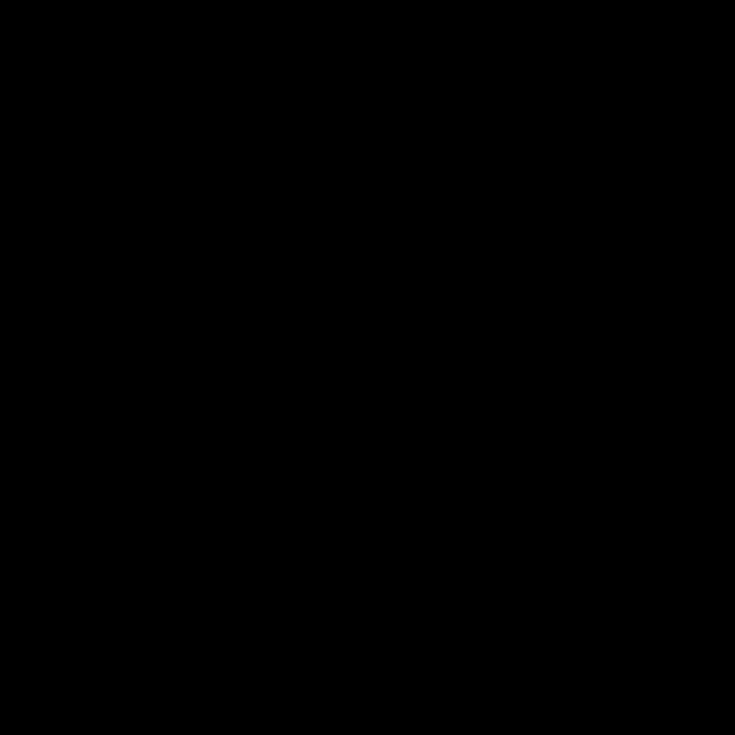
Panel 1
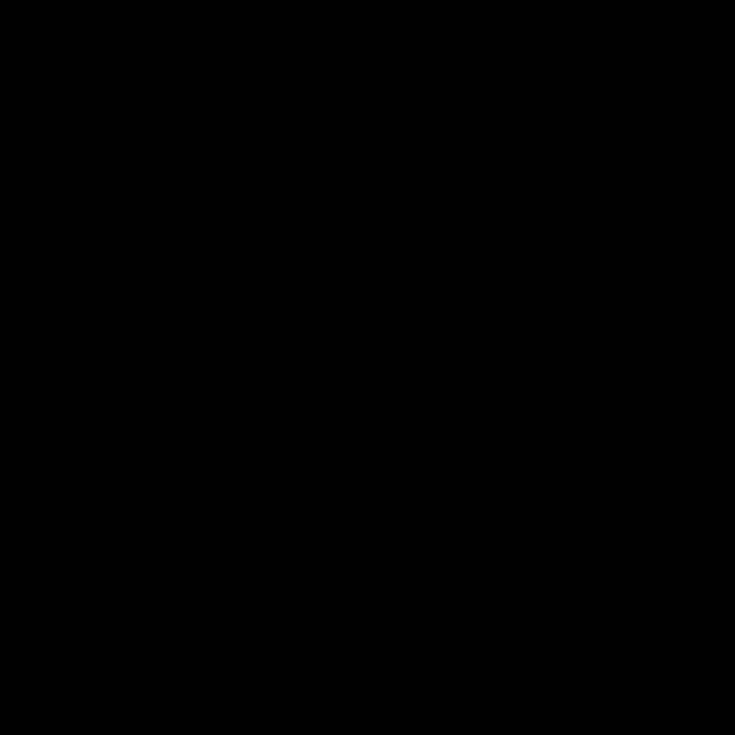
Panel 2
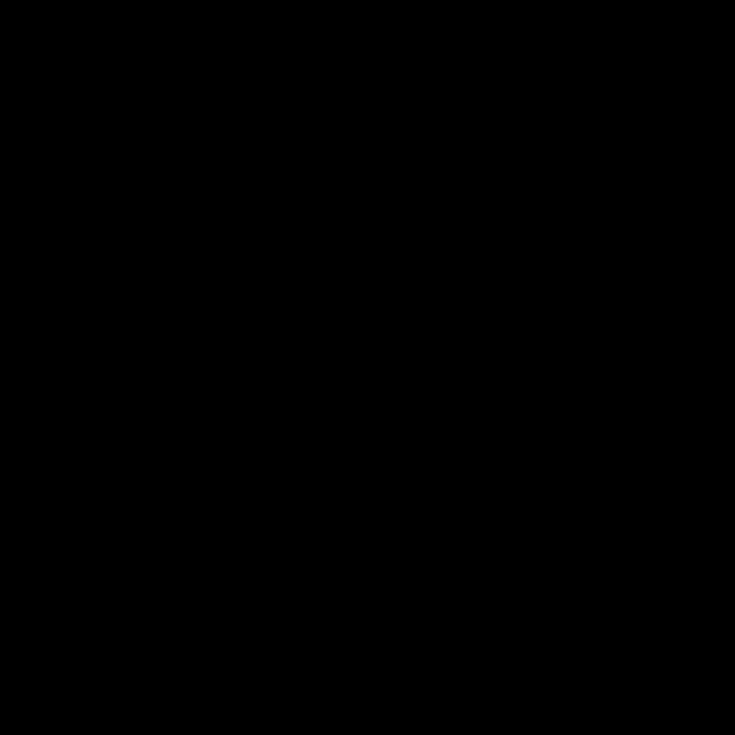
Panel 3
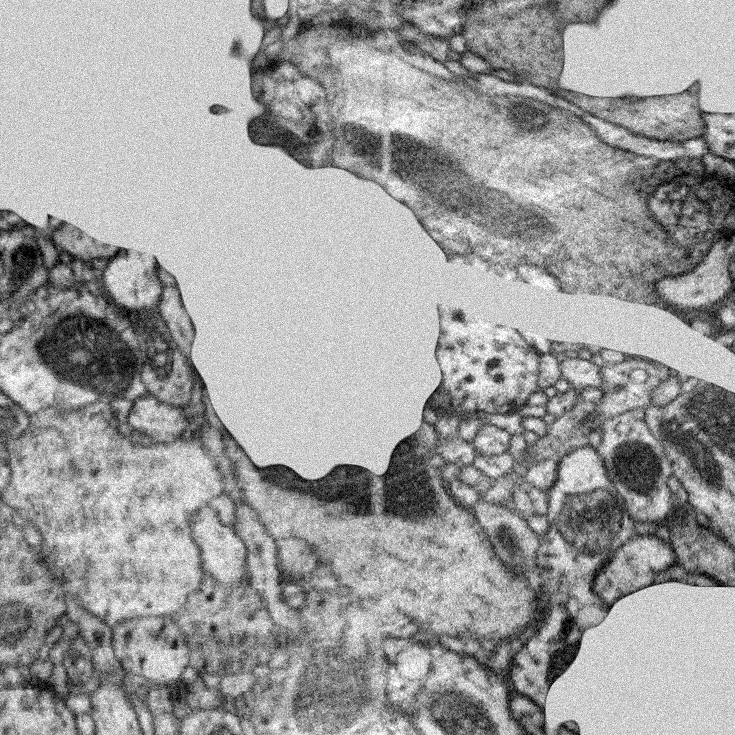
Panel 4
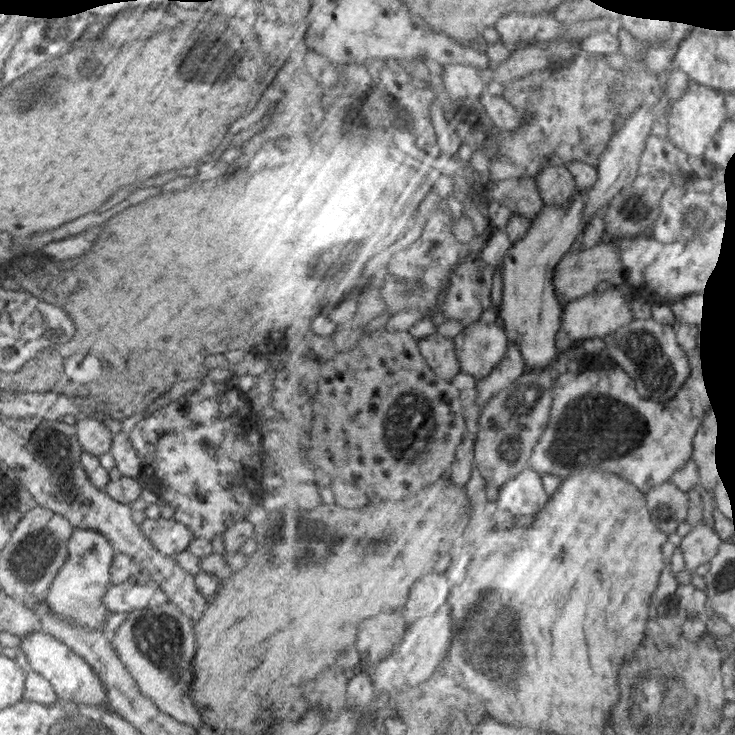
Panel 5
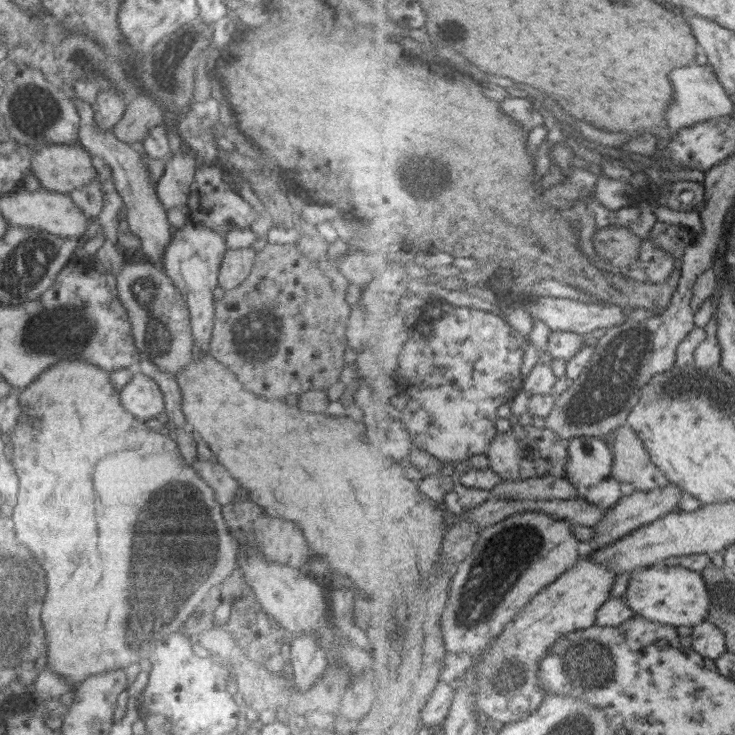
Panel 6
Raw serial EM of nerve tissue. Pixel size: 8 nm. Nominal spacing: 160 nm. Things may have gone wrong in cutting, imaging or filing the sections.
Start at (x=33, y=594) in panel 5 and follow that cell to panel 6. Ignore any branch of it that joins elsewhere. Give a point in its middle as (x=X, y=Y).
(x=632, y=469)

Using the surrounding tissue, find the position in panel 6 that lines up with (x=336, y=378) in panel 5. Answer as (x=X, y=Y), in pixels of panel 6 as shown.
(x=337, y=283)

